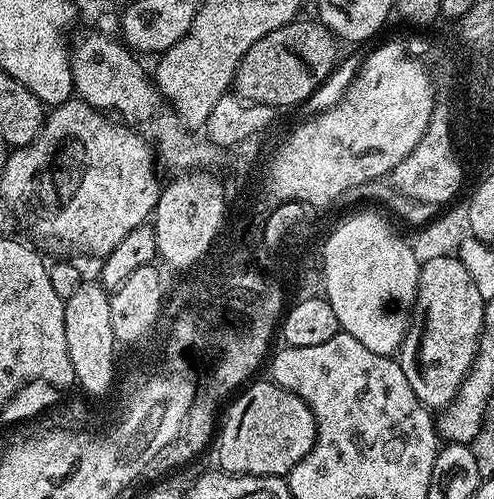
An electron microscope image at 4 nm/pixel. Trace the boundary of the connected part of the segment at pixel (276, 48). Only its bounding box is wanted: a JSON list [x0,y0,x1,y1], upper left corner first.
[232,18,339,110]

